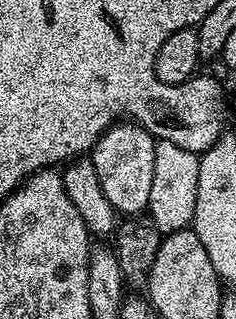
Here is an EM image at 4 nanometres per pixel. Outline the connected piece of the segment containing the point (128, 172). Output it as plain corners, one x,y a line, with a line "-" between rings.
120,120
110,126
90,150
91,163
93,168
97,168
97,180
101,180
101,188
109,204
113,204
116,215
139,216
148,209
156,143
144,126
137,126
130,120

